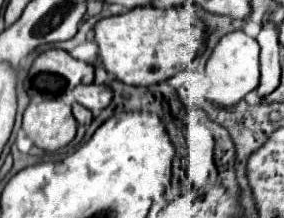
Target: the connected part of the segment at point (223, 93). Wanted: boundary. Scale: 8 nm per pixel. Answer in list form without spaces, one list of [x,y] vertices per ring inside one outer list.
[[[242,30],[226,34],[218,46],[214,48],[212,56],[206,62],[206,76],[210,78],[210,100],[216,108],[232,108],[236,102],[240,102],[248,92],[252,92],[258,86],[260,80],[260,62],[258,62],[260,46],[254,38],[244,34]]]

